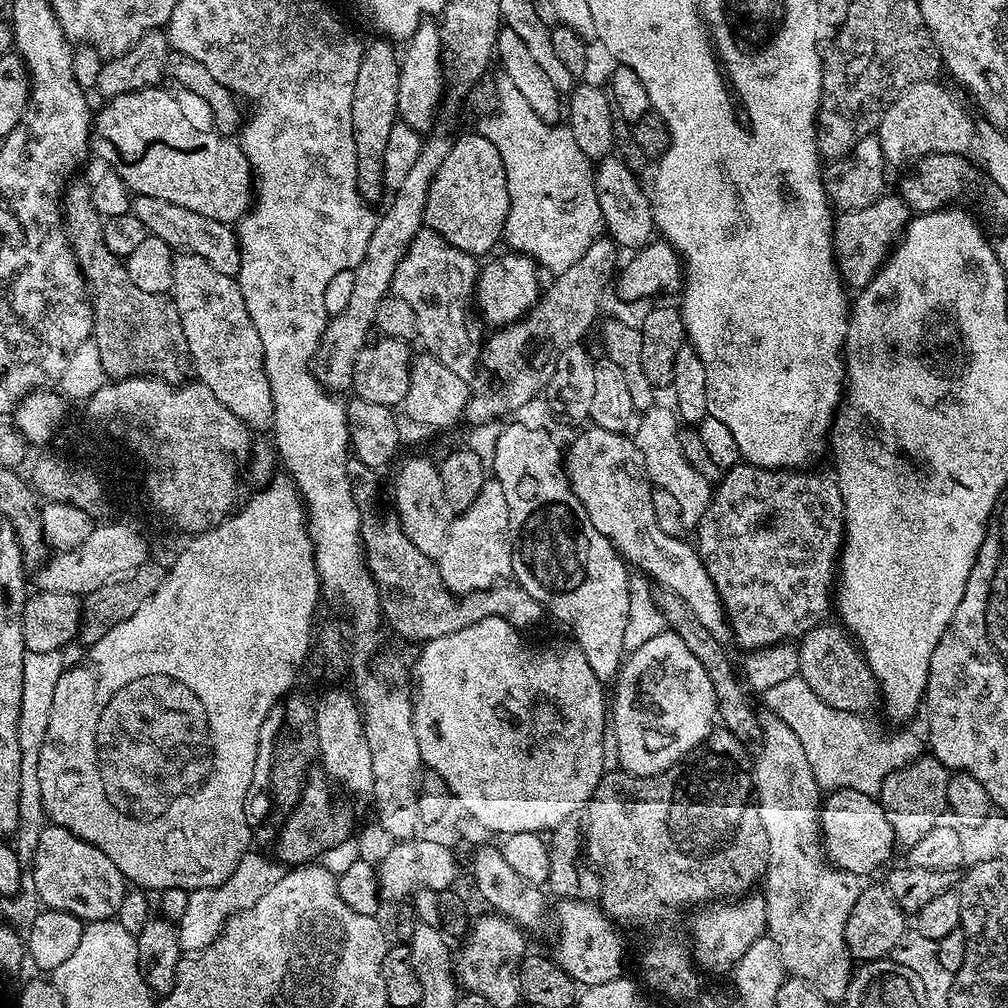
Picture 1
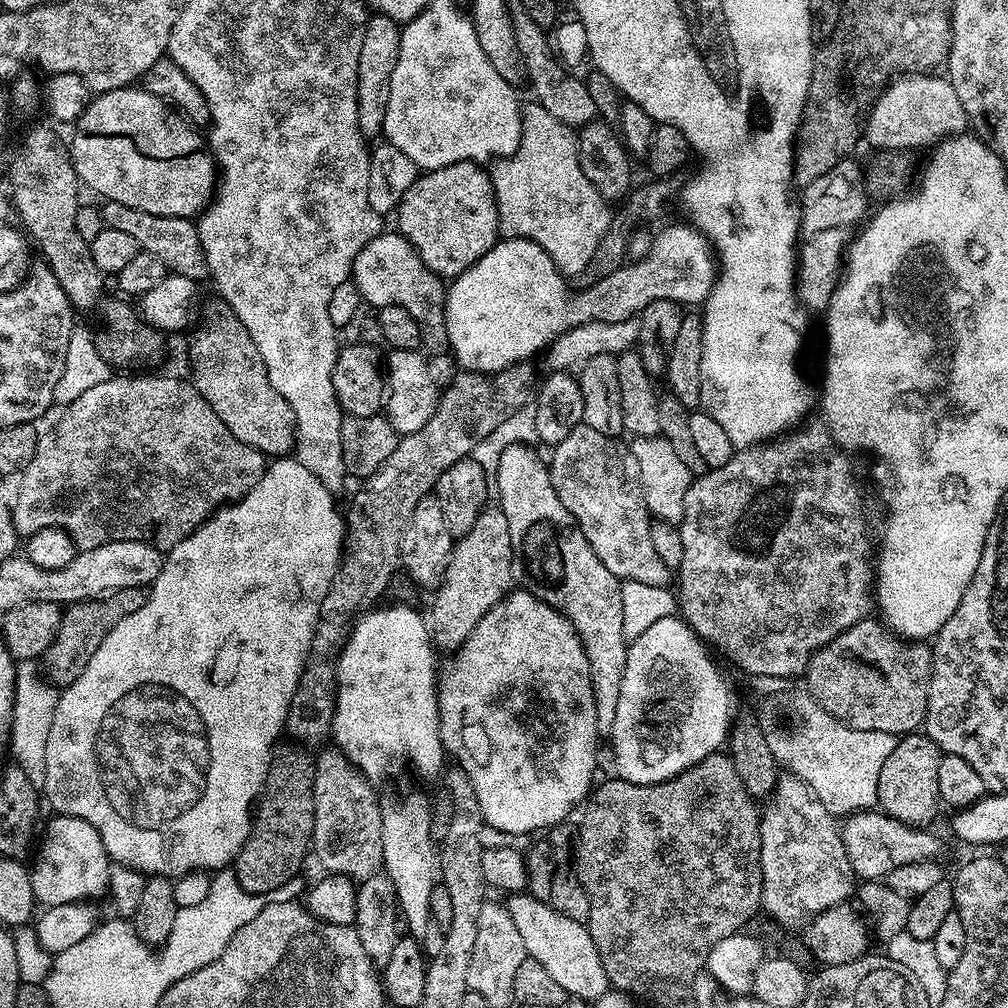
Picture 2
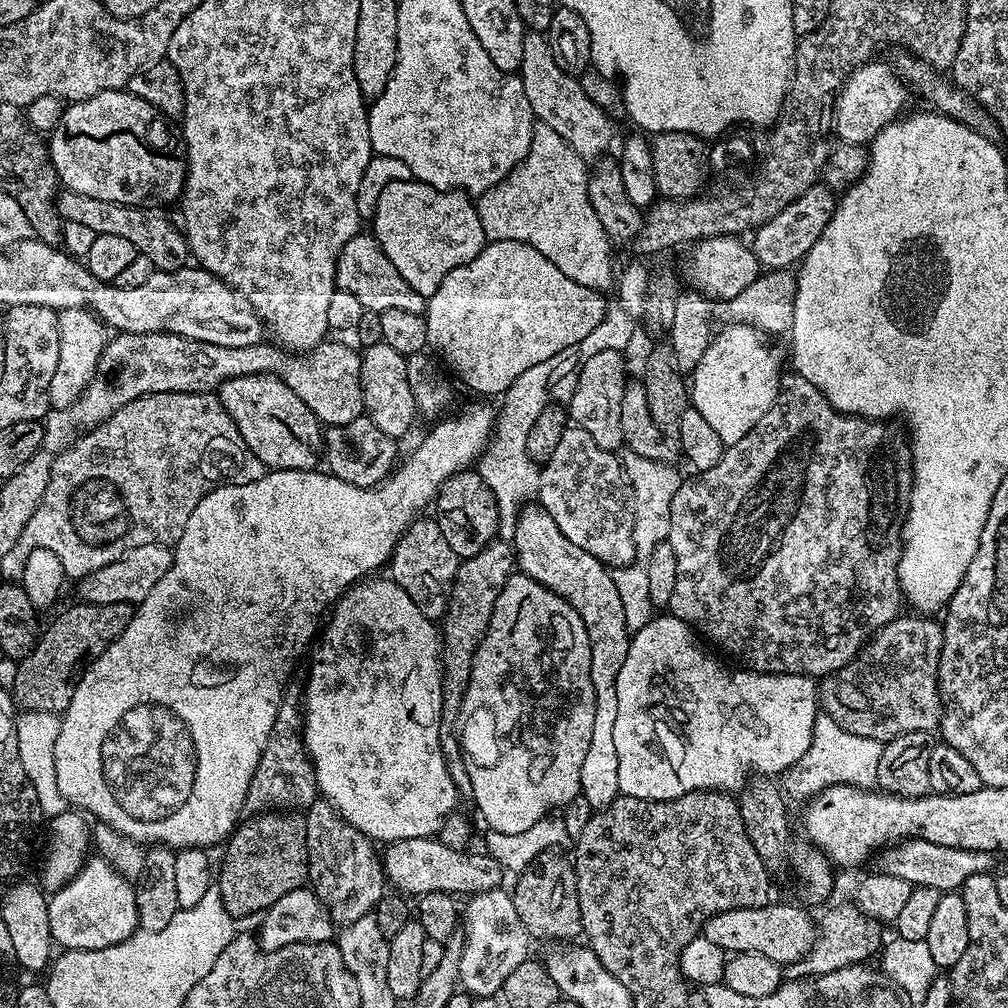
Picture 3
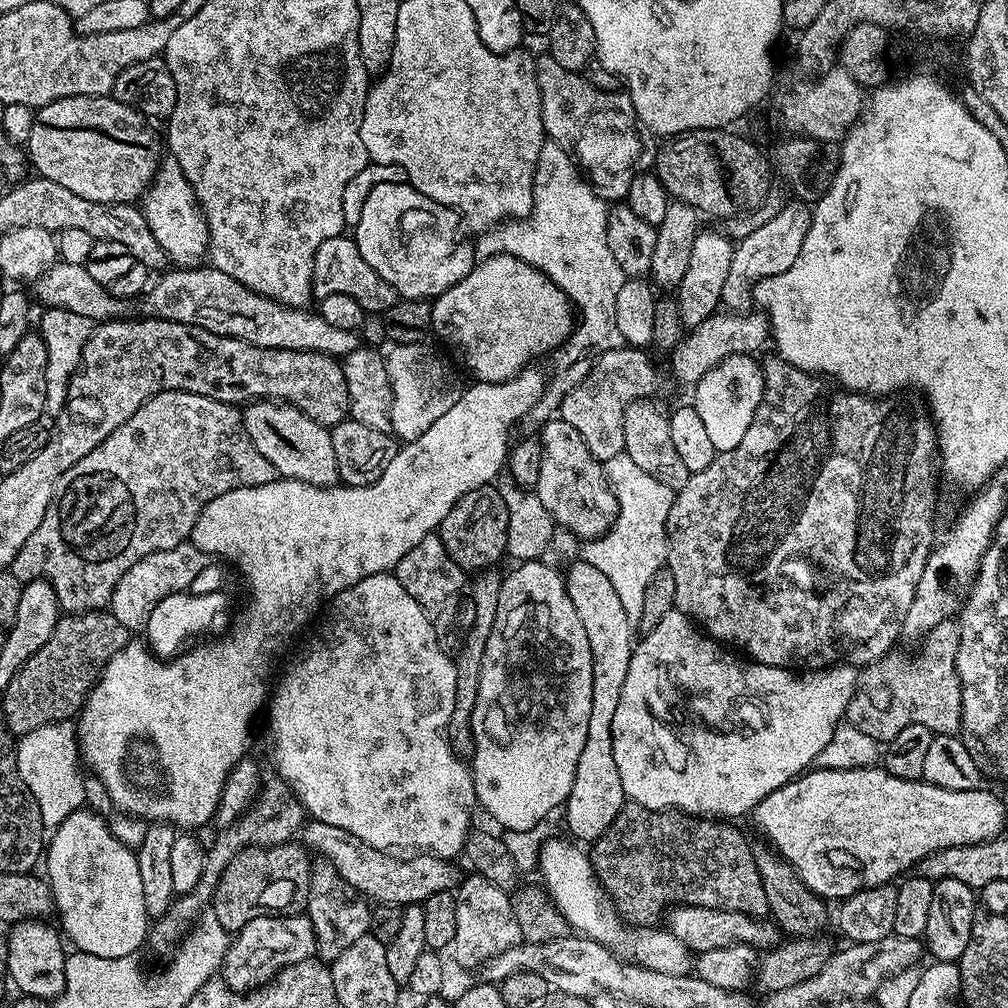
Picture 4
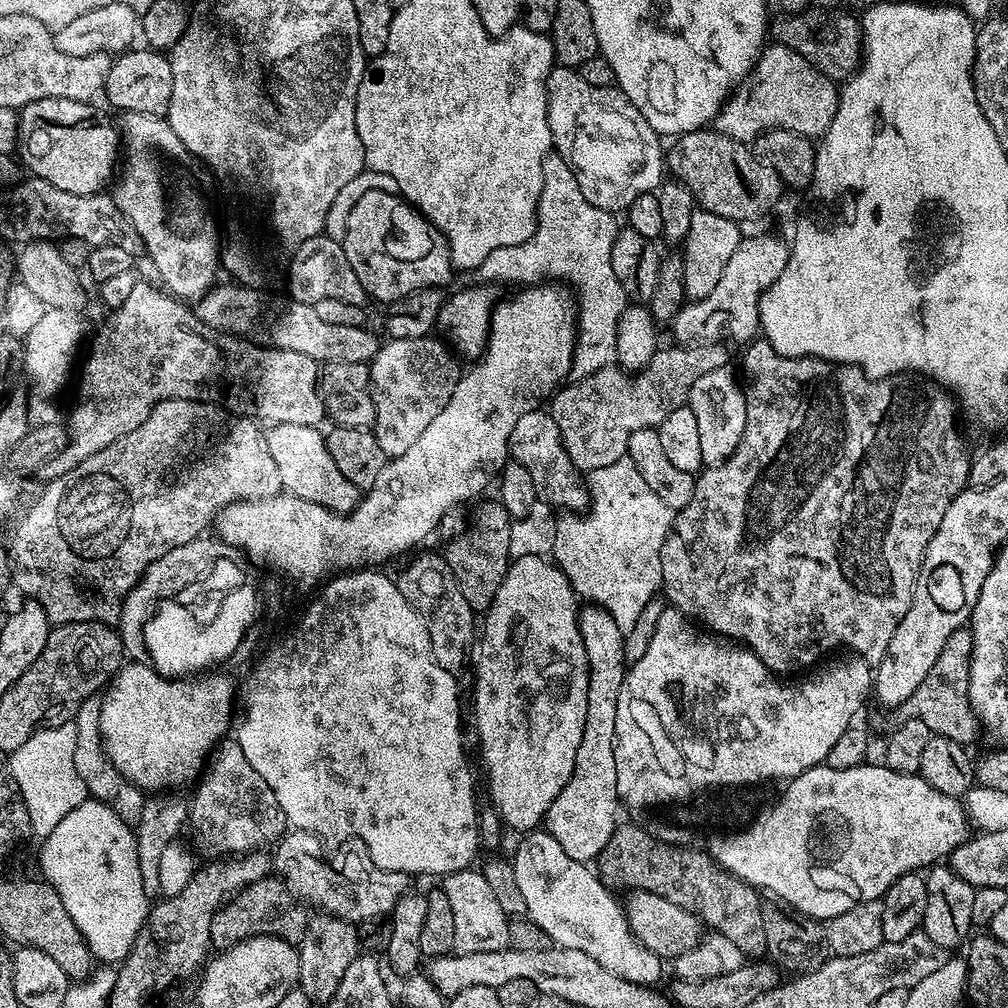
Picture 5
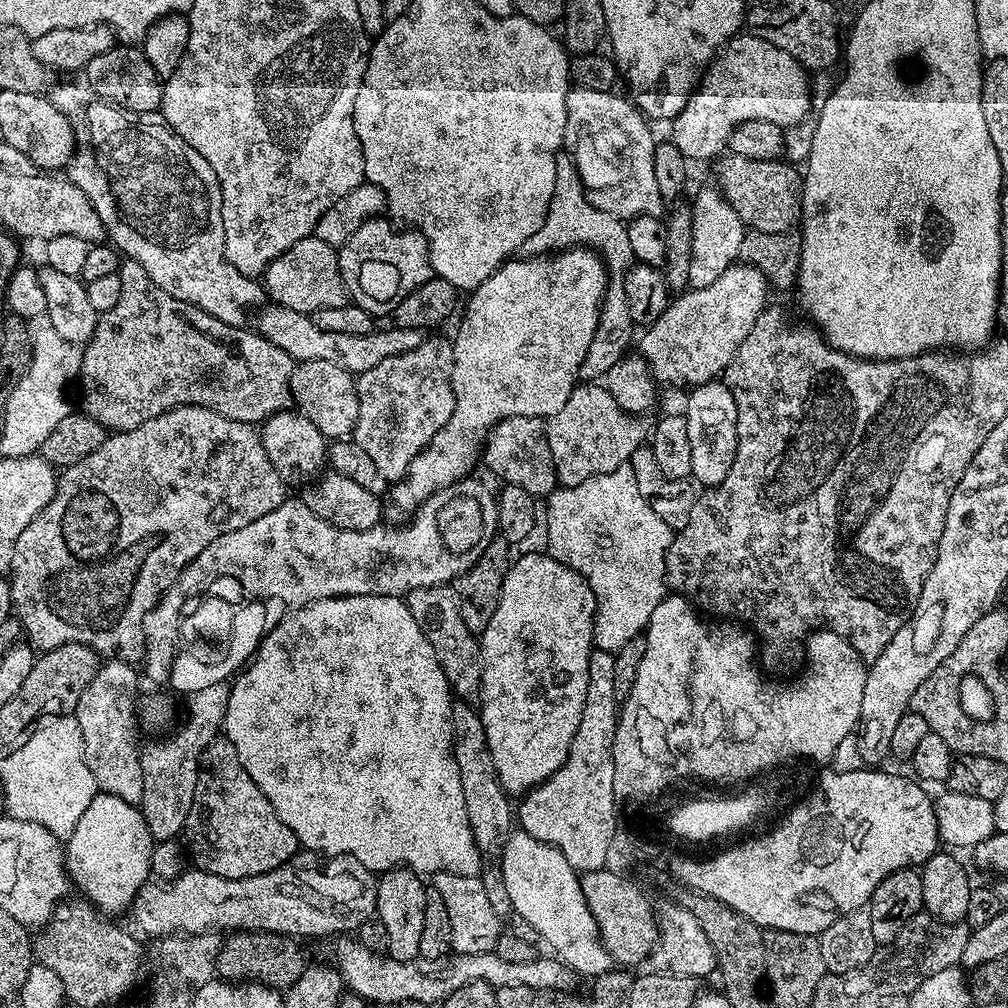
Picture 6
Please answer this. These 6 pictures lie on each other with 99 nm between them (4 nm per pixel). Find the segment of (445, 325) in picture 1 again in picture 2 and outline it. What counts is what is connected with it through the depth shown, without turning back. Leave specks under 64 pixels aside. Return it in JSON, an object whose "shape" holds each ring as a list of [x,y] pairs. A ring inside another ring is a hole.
{"shape":[[[381,231],[358,250],[352,260],[351,283],[360,291],[361,301],[365,305],[373,304],[373,309],[379,310],[391,304],[402,306],[402,310],[407,310],[410,318],[418,322],[423,343],[436,348],[442,344],[441,333],[444,331],[445,281],[424,267],[412,243],[399,231],[391,231]]]}

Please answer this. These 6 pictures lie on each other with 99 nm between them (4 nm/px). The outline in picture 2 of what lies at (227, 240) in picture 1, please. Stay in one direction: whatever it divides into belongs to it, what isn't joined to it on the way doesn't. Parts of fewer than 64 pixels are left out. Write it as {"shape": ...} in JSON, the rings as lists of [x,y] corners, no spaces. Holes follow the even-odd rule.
{"shape":[[[104,200],[101,205],[98,211],[103,227],[122,230],[132,235],[140,250],[154,254],[154,258],[158,258],[158,262],[162,262],[169,273],[185,276],[197,282],[205,279],[208,263],[204,261],[204,251],[196,233],[195,223],[191,219],[146,214],[146,210],[134,210],[134,206],[122,206],[122,202],[113,200]]]}

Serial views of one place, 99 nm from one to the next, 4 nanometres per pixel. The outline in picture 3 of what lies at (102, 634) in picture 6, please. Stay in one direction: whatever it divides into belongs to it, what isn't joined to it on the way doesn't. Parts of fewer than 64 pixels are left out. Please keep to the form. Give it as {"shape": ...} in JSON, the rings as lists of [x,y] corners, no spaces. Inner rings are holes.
{"shape":[[[159,392],[158,394],[146,394],[142,398],[134,398],[132,402],[126,402],[110,418],[106,418],[96,428],[88,428],[83,434],[77,435],[70,447],[57,456],[52,463],[52,473],[50,482],[46,486],[46,492],[42,494],[40,505],[34,510],[30,522],[22,530],[22,534],[16,543],[16,552],[21,557],[28,556],[34,550],[50,550],[50,554],[58,554],[58,562],[62,562],[62,570],[65,577],[74,578],[73,581],[79,582],[92,572],[97,572],[102,566],[110,562],[116,562],[130,550],[138,550],[138,546],[150,546],[151,544],[175,545],[177,540],[182,538],[186,530],[186,522],[190,514],[194,514],[194,506],[208,492],[213,492],[222,484],[245,484],[246,482],[258,482],[265,474],[265,466],[246,446],[246,438],[238,434],[238,426],[230,418],[230,414],[220,405],[219,399],[215,395],[206,392]]]}

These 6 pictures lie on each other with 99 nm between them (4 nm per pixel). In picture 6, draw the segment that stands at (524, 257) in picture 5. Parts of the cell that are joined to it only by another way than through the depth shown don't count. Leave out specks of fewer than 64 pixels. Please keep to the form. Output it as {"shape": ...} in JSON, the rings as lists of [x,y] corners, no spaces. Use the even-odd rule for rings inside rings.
{"shape":[[[561,154],[556,157],[556,185],[544,224],[538,230],[538,234],[534,234],[527,240],[523,251],[528,254],[551,254],[566,248],[581,246],[595,250],[604,261],[609,273],[616,277],[609,279],[608,290],[604,294],[604,304],[600,307],[600,325],[589,350],[592,354],[592,364],[596,364],[596,368],[604,368],[604,364],[611,364],[614,367],[612,360],[617,363],[620,360],[616,357],[616,352],[625,355],[626,344],[608,344],[608,340],[624,336],[627,328],[633,327],[634,324],[626,302],[624,281],[620,279],[633,259],[630,250],[630,234],[625,221],[598,210],[588,201],[588,192],[584,183],[580,181],[571,155]]]}

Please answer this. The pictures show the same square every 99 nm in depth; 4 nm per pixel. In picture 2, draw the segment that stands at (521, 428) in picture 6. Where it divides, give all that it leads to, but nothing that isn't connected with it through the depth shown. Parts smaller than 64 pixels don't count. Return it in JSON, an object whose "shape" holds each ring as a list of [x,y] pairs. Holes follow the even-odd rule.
{"shape":[[[581,423],[566,438],[562,438],[560,444],[551,449],[552,460],[550,459],[550,471],[552,473],[552,485],[556,496],[566,506],[576,520],[576,525],[582,530],[586,542],[598,554],[602,566],[610,570],[621,582],[633,580],[642,582],[646,586],[665,587],[669,582],[670,570],[658,558],[654,552],[650,540],[650,513],[644,501],[644,491],[640,485],[640,471],[634,454],[627,447],[624,448],[613,437],[606,434],[598,434],[590,425]]]}

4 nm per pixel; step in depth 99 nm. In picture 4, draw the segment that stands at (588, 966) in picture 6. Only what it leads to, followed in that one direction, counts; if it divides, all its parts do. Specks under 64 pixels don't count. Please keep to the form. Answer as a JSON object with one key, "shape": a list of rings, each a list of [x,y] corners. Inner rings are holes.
{"shape":[[[563,839],[548,840],[541,846],[540,876],[544,879],[542,881],[542,887],[547,892],[553,908],[568,923],[569,929],[573,933],[585,936],[588,940],[593,940],[601,944],[602,947],[608,948],[613,955],[621,958],[631,958],[635,963],[654,970],[658,974],[674,974],[675,976],[689,975],[690,953],[688,947],[682,942],[678,942],[678,938],[674,938],[672,933],[667,930],[655,932],[652,926],[633,926],[631,923],[625,922],[620,913],[616,911],[616,907],[612,904],[612,901],[608,899],[603,888],[600,887],[600,882],[596,878],[596,871],[592,869],[592,861],[589,853],[585,849],[583,852],[580,849],[583,847],[577,846],[571,839]]]}

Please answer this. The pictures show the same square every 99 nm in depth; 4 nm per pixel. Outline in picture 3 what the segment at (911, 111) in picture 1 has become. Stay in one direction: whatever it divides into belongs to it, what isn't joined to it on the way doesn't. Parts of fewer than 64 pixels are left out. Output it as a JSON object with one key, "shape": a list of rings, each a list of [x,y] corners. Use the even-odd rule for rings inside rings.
{"shape":[[[864,64],[853,72],[851,69],[836,98],[835,135],[840,135],[839,139],[845,144],[867,145],[885,126],[905,111],[904,92],[906,93],[906,88],[901,77],[896,72],[888,72],[884,64]]]}

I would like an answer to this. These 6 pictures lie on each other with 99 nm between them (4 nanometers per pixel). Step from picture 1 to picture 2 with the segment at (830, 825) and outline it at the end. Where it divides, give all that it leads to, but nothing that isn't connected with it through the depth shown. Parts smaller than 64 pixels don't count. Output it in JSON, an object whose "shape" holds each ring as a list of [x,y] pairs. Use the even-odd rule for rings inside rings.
{"shape":[[[880,810],[851,813],[843,821],[842,835],[852,871],[861,881],[883,881],[900,866],[923,860],[935,861],[940,852],[940,840],[932,830],[913,828],[892,816],[885,816]]]}

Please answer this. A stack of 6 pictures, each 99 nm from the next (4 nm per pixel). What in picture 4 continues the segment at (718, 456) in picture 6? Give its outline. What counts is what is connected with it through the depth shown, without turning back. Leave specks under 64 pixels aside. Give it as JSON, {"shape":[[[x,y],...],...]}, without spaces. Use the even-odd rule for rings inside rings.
{"shape":[[[748,354],[728,356],[694,386],[694,406],[706,426],[710,443],[716,447],[717,452],[734,450],[734,446],[742,442],[742,437],[746,430],[750,430],[750,422],[764,397],[764,373],[761,365],[752,360],[755,359]]]}

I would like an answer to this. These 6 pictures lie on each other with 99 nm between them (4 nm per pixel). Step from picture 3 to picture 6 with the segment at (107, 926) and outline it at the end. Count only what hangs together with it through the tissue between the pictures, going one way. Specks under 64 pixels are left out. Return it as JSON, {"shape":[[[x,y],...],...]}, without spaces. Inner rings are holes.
{"shape":[[[98,792],[86,808],[77,826],[66,838],[65,868],[71,883],[76,885],[87,895],[89,903],[101,913],[120,912],[131,907],[132,900],[138,890],[149,881],[152,868],[153,846],[156,841],[145,824],[145,818],[139,807],[123,802],[116,795],[106,795]]]}

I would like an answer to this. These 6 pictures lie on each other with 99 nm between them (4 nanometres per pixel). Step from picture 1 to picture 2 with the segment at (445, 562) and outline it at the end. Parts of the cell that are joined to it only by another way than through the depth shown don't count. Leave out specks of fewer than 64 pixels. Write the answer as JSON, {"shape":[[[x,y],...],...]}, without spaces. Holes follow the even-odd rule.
{"shape":[[[499,506],[485,507],[474,522],[474,526],[470,526],[468,533],[455,541],[452,554],[448,558],[448,565],[444,571],[444,578],[440,581],[440,587],[434,592],[436,601],[433,602],[432,609],[426,612],[426,623],[428,632],[432,635],[433,645],[439,651],[441,648],[445,654],[457,652],[462,646],[462,642],[466,642],[466,638],[470,638],[474,626],[478,626],[478,622],[482,622],[486,613],[503,596],[508,595],[513,584],[510,526],[506,526],[506,514]]]}

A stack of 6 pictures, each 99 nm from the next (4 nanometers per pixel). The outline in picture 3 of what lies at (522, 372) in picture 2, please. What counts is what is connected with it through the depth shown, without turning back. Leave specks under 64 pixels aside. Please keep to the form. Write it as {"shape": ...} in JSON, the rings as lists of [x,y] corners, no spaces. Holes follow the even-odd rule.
{"shape":[[[288,690],[278,706],[274,730],[270,730],[270,738],[266,738],[266,750],[262,750],[262,758],[258,758],[258,770],[254,770],[244,806],[252,814],[273,810],[306,810],[317,799],[316,771],[304,746],[302,700],[297,693],[295,696],[292,690]]]}

